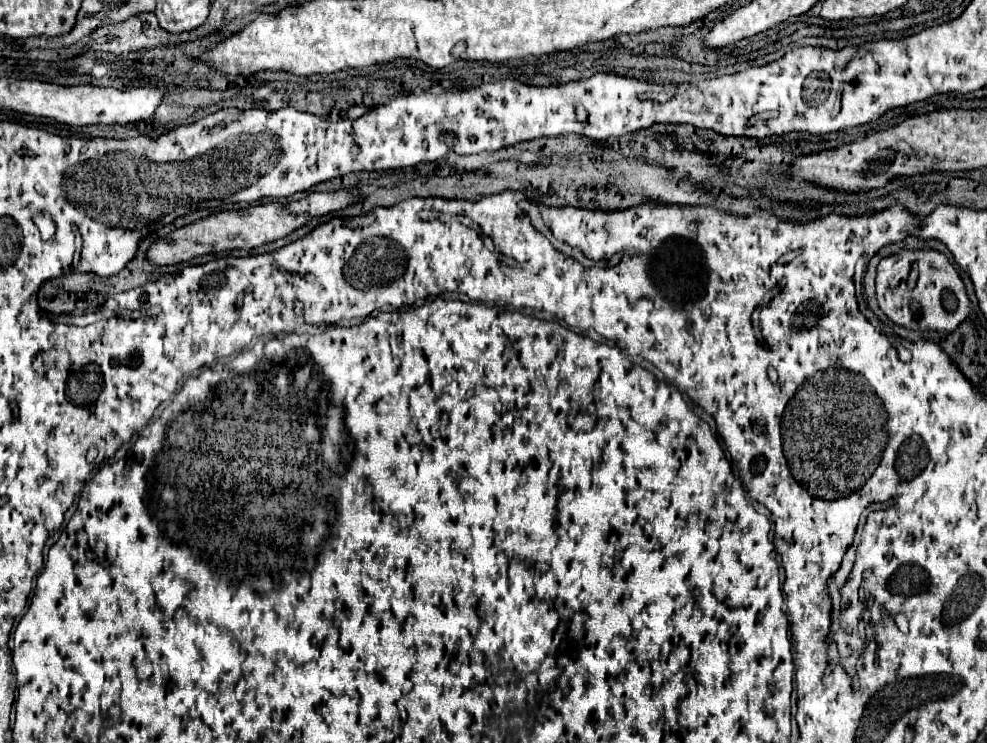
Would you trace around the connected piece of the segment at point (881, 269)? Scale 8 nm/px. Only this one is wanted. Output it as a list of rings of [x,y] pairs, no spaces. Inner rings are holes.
[[[902,250],[900,254],[888,256],[878,264],[878,276],[876,276],[876,298],[880,304],[880,310],[898,326],[904,326],[908,330],[936,330],[936,332],[954,332],[958,324],[962,324],[970,312],[970,300],[966,296],[964,282],[960,280],[956,268],[948,262],[948,258],[936,250]],[[918,262],[920,266],[920,278],[914,288],[908,288],[908,274],[912,264]]]

